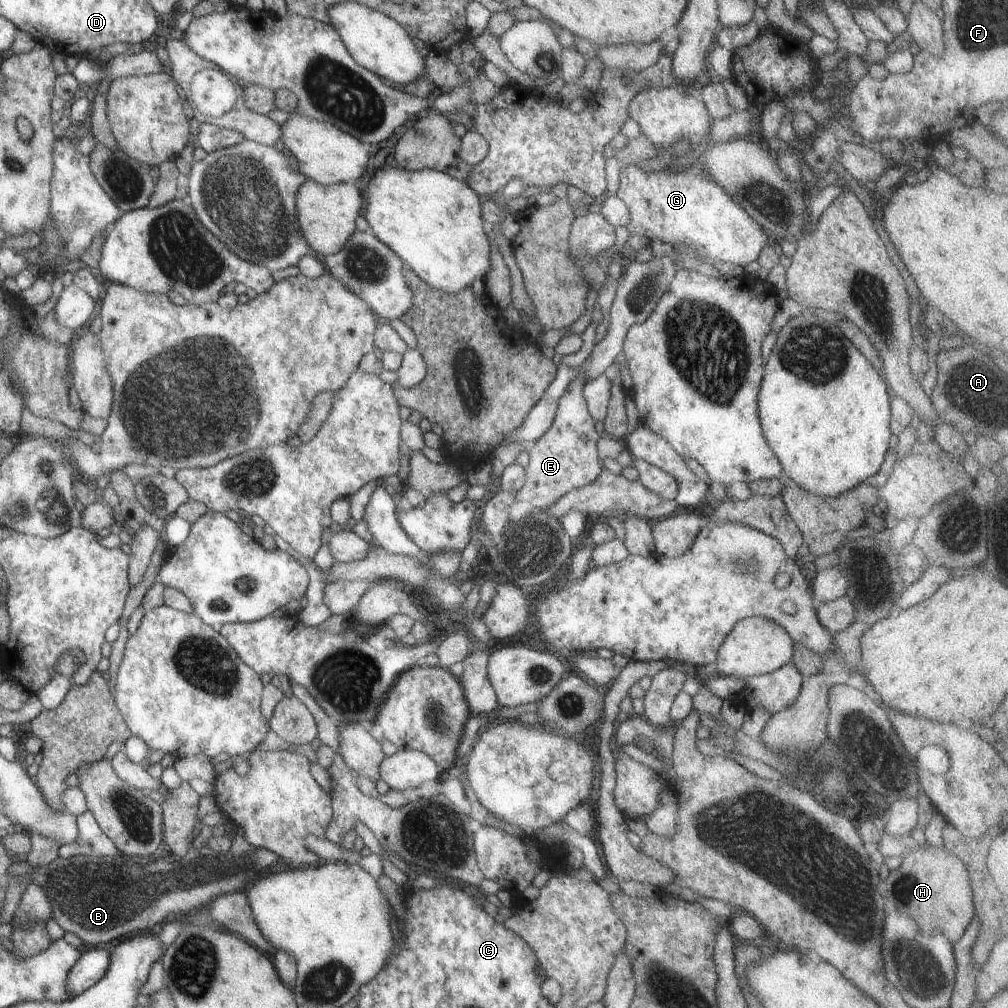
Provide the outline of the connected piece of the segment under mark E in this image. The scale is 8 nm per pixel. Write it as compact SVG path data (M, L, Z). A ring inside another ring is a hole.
M582 372L568 384L568 390L558 400L552 426L539 440L530 444L527 450L530 462L525 468L525 484L515 495L516 502L528 502L535 510L548 510L566 493L595 482L603 472L597 448L602 434L596 431L596 421L589 414L583 396L587 382L588 378Z

